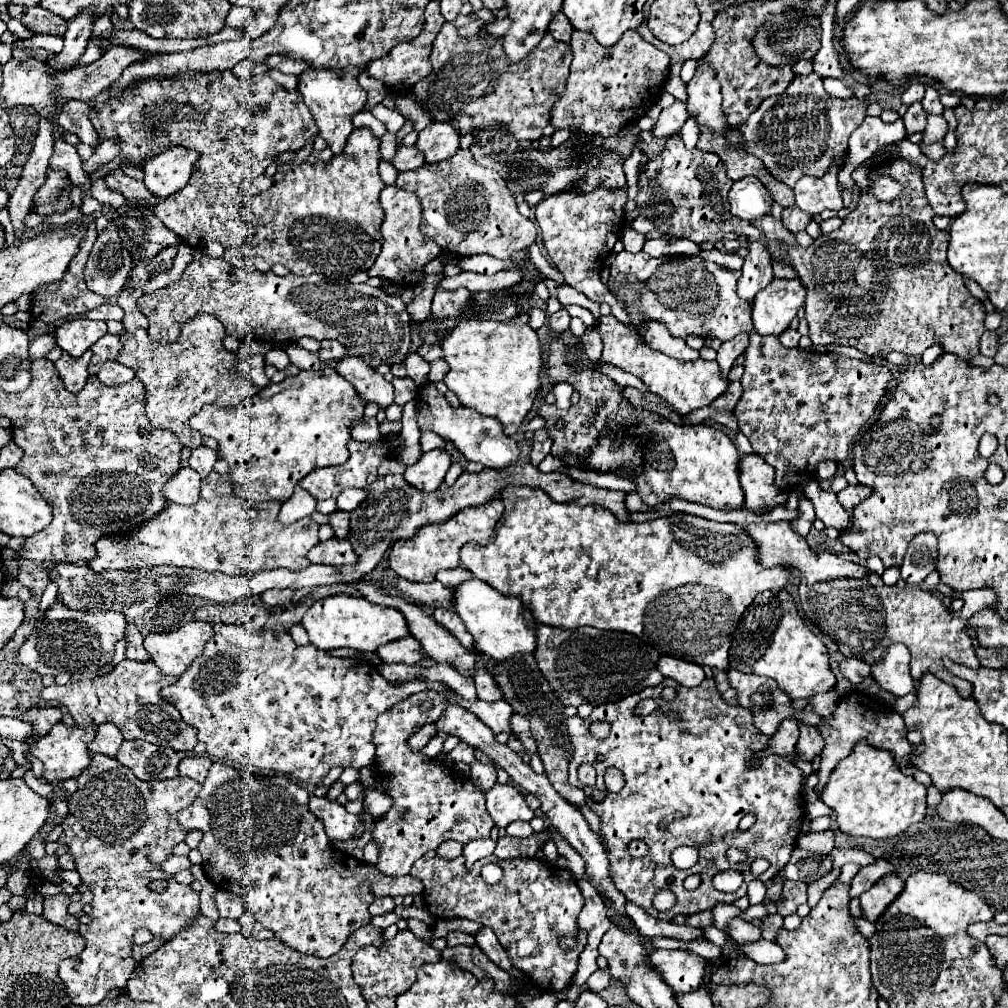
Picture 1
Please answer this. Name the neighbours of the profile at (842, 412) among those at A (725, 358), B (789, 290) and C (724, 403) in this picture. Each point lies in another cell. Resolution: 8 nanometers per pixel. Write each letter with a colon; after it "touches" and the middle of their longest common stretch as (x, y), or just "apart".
A: touches (747, 343)
B: touches (765, 335)
C: touches (740, 396)

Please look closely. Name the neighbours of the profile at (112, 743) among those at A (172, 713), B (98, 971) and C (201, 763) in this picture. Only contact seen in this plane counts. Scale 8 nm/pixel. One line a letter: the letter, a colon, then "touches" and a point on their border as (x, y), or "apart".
A: touches (115, 726)
B: touches (103, 754)
C: apart

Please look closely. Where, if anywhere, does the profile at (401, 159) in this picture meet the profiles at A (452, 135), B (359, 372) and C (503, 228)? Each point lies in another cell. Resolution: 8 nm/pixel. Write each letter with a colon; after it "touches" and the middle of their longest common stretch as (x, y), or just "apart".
A: touches (421, 152)
B: apart
C: touches (412, 170)

